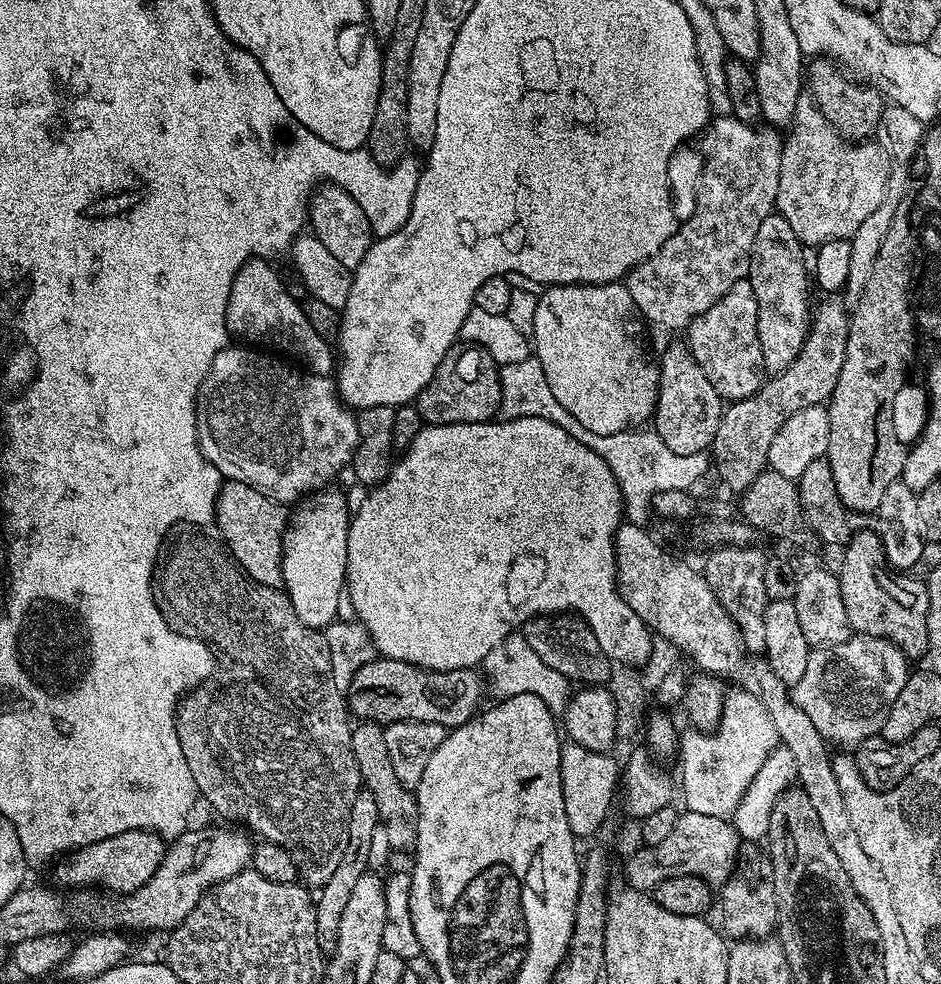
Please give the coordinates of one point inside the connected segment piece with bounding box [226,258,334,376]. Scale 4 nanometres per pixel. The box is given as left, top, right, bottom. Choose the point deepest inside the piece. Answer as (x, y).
(260, 312)

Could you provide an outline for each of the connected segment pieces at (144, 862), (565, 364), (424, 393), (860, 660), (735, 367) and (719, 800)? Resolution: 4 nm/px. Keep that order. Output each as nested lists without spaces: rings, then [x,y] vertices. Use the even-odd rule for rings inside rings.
[[[126,830],[122,834],[114,834],[114,838],[94,840],[91,844],[84,844],[81,848],[61,855],[55,861],[55,864],[57,863],[56,880],[60,883],[57,885],[64,890],[88,890],[93,886],[99,886],[112,894],[133,892],[146,886],[146,882],[150,882],[150,878],[154,878],[154,870],[158,870],[165,851],[166,841],[164,837],[150,830]]]
[[[624,282],[614,284],[553,284],[545,287],[538,295],[533,332],[530,335],[534,341],[534,355],[537,360],[542,362],[542,370],[546,374],[546,382],[550,386],[554,398],[562,406],[566,406],[566,410],[570,414],[574,414],[574,418],[578,418],[578,422],[582,422],[582,426],[586,426],[586,430],[594,430],[594,434],[618,434],[619,432],[636,430],[647,425],[644,424],[647,420],[649,423],[653,419],[658,390],[660,389],[660,370],[653,361],[651,364],[644,357],[644,352],[640,349],[641,320],[641,314],[634,306],[634,298],[630,298],[630,290],[627,283]]]
[[[457,342],[442,358],[434,378],[420,391],[414,407],[420,411],[425,425],[429,424],[487,424],[500,411],[500,368],[482,346]]]
[[[853,634],[846,642],[838,642],[838,646],[812,648],[802,678],[791,685],[790,691],[793,702],[810,714],[810,722],[818,726],[825,741],[841,744],[844,750],[855,750],[862,741],[879,733],[886,722],[886,714],[890,714],[890,706],[894,706],[894,698],[898,698],[902,686],[906,686],[909,675],[910,661],[901,648],[877,636]]]
[[[747,278],[734,282],[730,290],[706,314],[694,318],[686,329],[686,343],[694,354],[698,366],[706,370],[706,378],[710,378],[710,386],[718,390],[720,399],[725,402],[750,398],[760,389],[766,379],[762,362],[762,346],[758,346],[758,298],[754,298],[754,286],[750,286]]]
[[[733,691],[724,697],[724,713],[720,724],[713,732],[688,730],[680,736],[678,761],[680,760],[680,776],[678,784],[684,787],[684,805],[687,811],[694,814],[710,814],[711,816],[731,817],[747,788],[754,782],[755,775],[766,762],[766,758],[780,744],[778,730],[774,730],[774,721],[766,714],[766,706],[753,692]]]

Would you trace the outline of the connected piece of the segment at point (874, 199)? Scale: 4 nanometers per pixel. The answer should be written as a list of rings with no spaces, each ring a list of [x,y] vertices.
[[[807,90],[800,93],[798,106],[794,106],[794,118],[787,132],[780,153],[775,211],[782,218],[786,218],[786,222],[790,222],[790,230],[794,230],[800,243],[805,246],[819,246],[831,240],[851,238],[858,226],[861,226],[886,198],[890,178],[890,159],[886,152],[875,142],[853,142],[844,139],[836,131],[836,127],[824,117],[820,107],[816,105],[816,99]]]

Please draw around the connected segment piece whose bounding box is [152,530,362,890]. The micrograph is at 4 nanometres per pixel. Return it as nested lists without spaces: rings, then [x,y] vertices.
[[[176,530],[171,533],[165,539],[164,543],[160,545],[158,554],[156,555],[156,566],[152,570],[152,597],[156,599],[156,605],[158,610],[162,614],[162,618],[166,618],[166,622],[172,629],[178,634],[183,636],[189,636],[195,640],[202,640],[214,653],[214,660],[218,667],[213,671],[212,675],[207,680],[203,680],[197,688],[191,689],[181,699],[177,710],[176,710],[176,733],[178,734],[178,742],[182,746],[182,754],[186,758],[186,766],[190,766],[190,774],[194,778],[196,783],[196,791],[204,800],[221,816],[221,821],[224,822],[235,822],[237,825],[243,826],[249,833],[255,834],[260,840],[269,840],[274,842],[278,846],[282,846],[286,850],[286,854],[290,854],[290,858],[294,858],[296,863],[296,871],[299,879],[303,881],[309,889],[320,890],[330,882],[330,878],[334,874],[334,870],[338,870],[338,862],[342,862],[342,854],[346,854],[346,846],[348,845],[348,826],[350,822],[350,806],[354,806],[354,798],[360,791],[362,791],[362,781],[360,778],[360,771],[358,770],[358,762],[354,758],[354,746],[352,745],[352,729],[353,725],[348,724],[350,721],[350,713],[348,710],[348,701],[345,693],[342,691],[341,685],[336,684],[334,676],[331,674],[331,652],[330,647],[327,645],[327,640],[324,637],[323,631],[319,628],[311,628],[306,626],[302,622],[298,622],[298,614],[294,614],[294,606],[290,606],[288,596],[279,588],[271,588],[270,586],[262,586],[258,582],[254,582],[249,576],[245,574],[240,565],[237,564],[234,557],[228,553],[227,548],[224,547],[223,543],[219,539],[213,538],[211,540],[208,536],[203,536],[203,531],[200,530]]]

